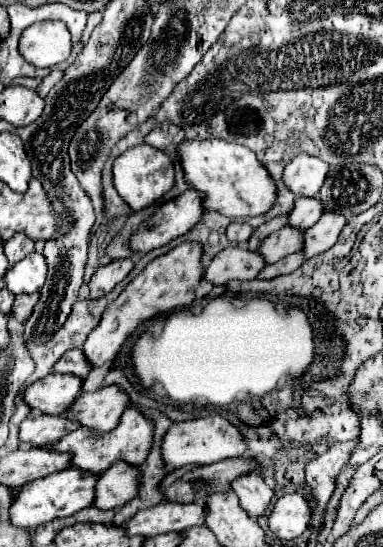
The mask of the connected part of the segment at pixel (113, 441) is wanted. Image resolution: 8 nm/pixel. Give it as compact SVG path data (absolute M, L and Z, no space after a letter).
M126 409L122 413L122 419L118 427L110 433L90 433L90 429L78 427L76 431L62 437L58 443L54 443L50 449L56 453L68 453L70 465L86 471L86 473L102 473L102 469L108 469L114 461L122 459L130 465L142 465L152 443L152 425L150 421L138 411L138 409Z

